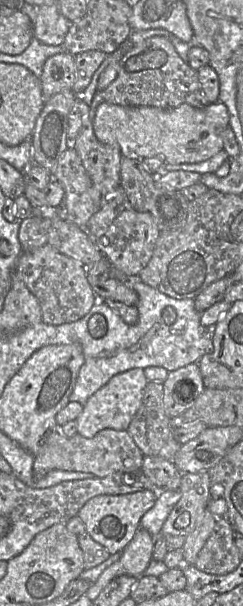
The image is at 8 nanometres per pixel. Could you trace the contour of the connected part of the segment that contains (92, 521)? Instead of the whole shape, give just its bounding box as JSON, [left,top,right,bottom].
[78,490,157,555]

